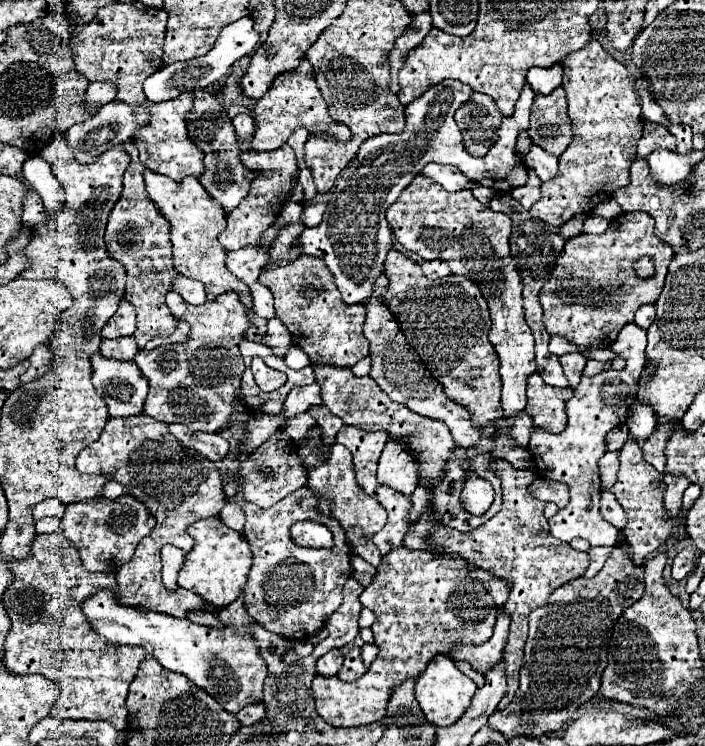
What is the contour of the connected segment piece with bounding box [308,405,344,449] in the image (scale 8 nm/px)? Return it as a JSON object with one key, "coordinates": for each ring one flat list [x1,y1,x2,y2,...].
{"coordinates":[[320,405,320,407,314,407,312,411,308,411,316,421,318,421,318,425,320,425,320,439,322,439,322,445,326,447,326,449,330,449,336,441,334,441,334,437,336,437,336,431,344,425,342,423,342,419,340,417,334,417,334,413,330,413,328,409,326,409,326,405]]}

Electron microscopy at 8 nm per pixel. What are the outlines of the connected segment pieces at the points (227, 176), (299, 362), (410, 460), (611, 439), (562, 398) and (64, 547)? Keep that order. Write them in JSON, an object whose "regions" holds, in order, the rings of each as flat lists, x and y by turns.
{"regions":[[[194,91,194,105,190,113,186,113,186,127,188,137,204,151,206,159,206,171,200,183,204,189,224,207,226,213,230,213,250,191,250,181,254,179,254,173,248,173,240,161,240,143,236,137,236,131,232,127,232,121,228,119,224,107,210,91]],[[292,345,292,347,290,347,290,351,286,353,284,361,286,361,286,365,288,365,288,367,294,367,294,369,302,369,302,367,310,365,308,355,306,355,300,347,294,347,294,345]],[[386,441,378,463,378,481,400,493,414,493,418,485,418,467,410,447,404,441]],[[626,425,614,427,614,429,606,435,606,449,608,449,608,451,620,451,626,439,628,439,628,427,626,427]],[[539,373,528,379,528,405,526,413,532,417,534,427,562,433,566,429,566,403,572,397,572,389,558,389,546,385]],[[42,533,36,535,32,541,30,557,24,561,10,561,10,571,14,573,12,585,6,589,2,603,12,621,12,629,6,637,6,653,4,665,8,671,16,675,30,675,38,673,44,675,60,685,60,697,52,707,54,719,84,719,84,721,108,721,116,729,126,729,128,725,128,711,126,711,126,695,128,685,132,683,140,661,146,657,144,649,128,647,128,645,110,645,102,641,82,613,82,601,98,593,98,589,114,589,118,595,116,575,114,573,90,573,84,571,76,547,60,533]]]}

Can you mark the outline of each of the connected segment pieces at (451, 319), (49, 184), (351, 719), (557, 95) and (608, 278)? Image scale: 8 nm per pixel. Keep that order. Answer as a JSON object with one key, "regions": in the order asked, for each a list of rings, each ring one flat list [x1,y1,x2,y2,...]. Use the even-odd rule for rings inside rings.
{"regions":[[[392,249,384,261,390,289,384,297,386,307,396,315,408,343,422,357,424,365,444,387,450,401,468,409,474,425,486,425,502,417,500,407,500,373,498,355,488,341,490,311,478,285,468,277,450,275,446,279,430,281,424,277,418,263]],[[30,157,24,163,24,179,28,179,34,189,38,191,38,195,44,201,46,211,56,213,64,207,64,195,62,195,62,185,54,173,54,169,50,169,50,163,42,157]],[[404,547,394,549,390,555,382,557,378,565,374,581,360,595,360,603,376,613,376,623,372,625,376,647,380,649,376,661,358,681,346,683,338,677,320,677,316,675,312,681,312,691,316,699,318,715,328,721,332,727,360,727,380,721,386,715,388,701,392,697,392,689,402,685,406,679,418,677,434,655,450,655,456,645,482,645,492,637,498,607,494,605,488,589,474,581,468,573,468,563,462,557,436,555,432,551,408,551]],[[558,87,550,95,534,97,530,109,530,139,552,155,562,155,572,141,572,125,566,111,564,89]],[[622,213,610,221,608,231,602,235,582,233,568,239,540,293,546,331,578,347,610,347,620,329,632,323,634,313,644,303,654,303,658,299,670,257,674,257,672,247,654,235,654,219,646,213],[642,255,652,255,656,263,656,275,648,281,640,281,634,273,634,261]]]}

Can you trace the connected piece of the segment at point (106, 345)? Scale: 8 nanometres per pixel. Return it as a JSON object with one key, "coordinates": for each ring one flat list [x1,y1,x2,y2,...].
{"coordinates":[[120,337,120,339,102,339,100,353,110,359,120,359,120,361,132,361,136,355,138,347,134,337]]}

